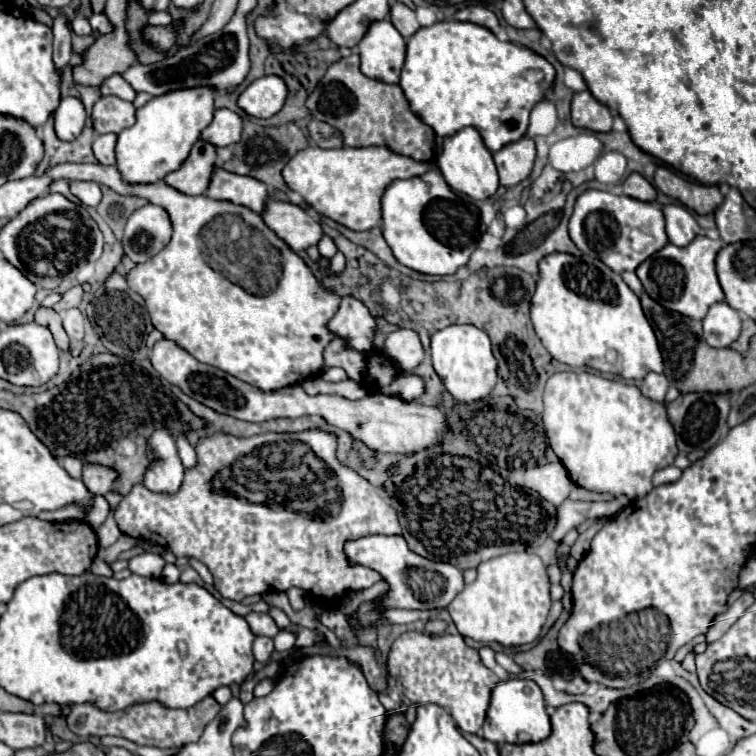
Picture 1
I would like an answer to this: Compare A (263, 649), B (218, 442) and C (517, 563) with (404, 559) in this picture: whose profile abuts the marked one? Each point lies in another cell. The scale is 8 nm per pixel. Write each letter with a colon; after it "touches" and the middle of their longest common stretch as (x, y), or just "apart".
A: apart
B: touches (362, 565)
C: touches (456, 595)

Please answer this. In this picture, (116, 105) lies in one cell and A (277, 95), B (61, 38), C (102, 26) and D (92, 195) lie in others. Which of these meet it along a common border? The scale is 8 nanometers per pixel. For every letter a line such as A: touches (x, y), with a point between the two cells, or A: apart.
A: apart
B: apart
C: apart
D: apart

